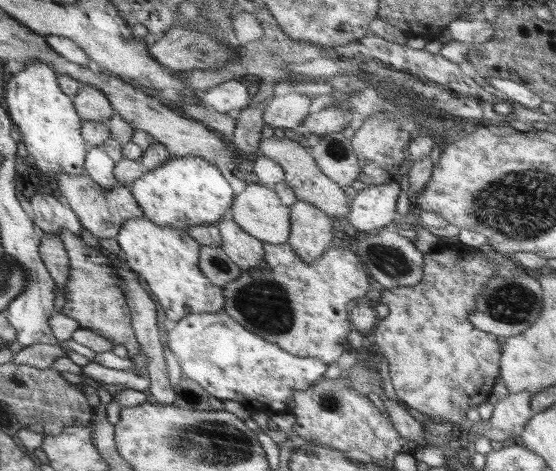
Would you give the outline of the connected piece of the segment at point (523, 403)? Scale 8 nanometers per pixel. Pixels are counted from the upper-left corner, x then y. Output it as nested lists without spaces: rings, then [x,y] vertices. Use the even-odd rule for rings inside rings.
[[[529,391],[509,393],[498,398],[489,421],[492,423],[492,428],[512,433],[512,437],[505,444],[521,445],[518,443],[521,439],[520,435],[534,415],[531,409],[531,398],[532,394]]]

